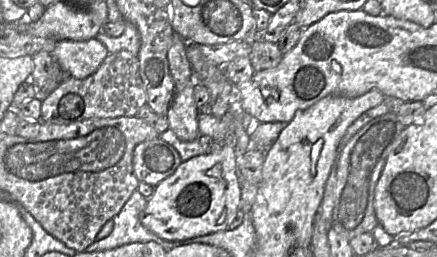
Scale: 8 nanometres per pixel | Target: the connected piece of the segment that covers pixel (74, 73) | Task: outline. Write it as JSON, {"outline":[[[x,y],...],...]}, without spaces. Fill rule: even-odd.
{"outline":[[[96,38],[85,41],[60,40],[52,51],[62,70],[76,79],[93,74],[108,54],[106,47]]]}

